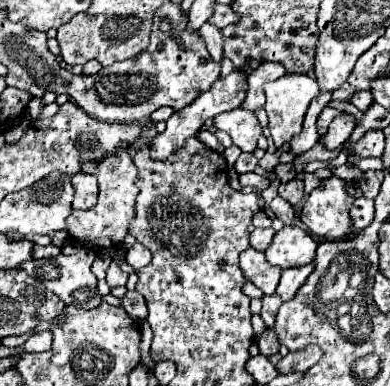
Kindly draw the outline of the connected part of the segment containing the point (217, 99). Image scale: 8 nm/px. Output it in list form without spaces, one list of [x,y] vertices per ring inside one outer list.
[[[237,70],[231,72],[231,74],[229,74],[227,78],[223,78],[223,80],[217,80],[207,92],[203,92],[203,96],[199,96],[195,102],[191,102],[187,108],[175,112],[175,114],[167,120],[165,132],[157,134],[157,136],[151,140],[151,144],[149,144],[151,158],[155,158],[155,160],[167,160],[167,156],[179,152],[179,148],[183,148],[185,140],[187,140],[189,136],[195,136],[195,134],[201,130],[201,126],[205,124],[205,120],[215,118],[215,116],[221,114],[221,112],[239,108],[239,104],[241,104],[243,98],[245,98],[245,90],[247,90],[245,76],[243,76],[241,72],[237,72]]]

